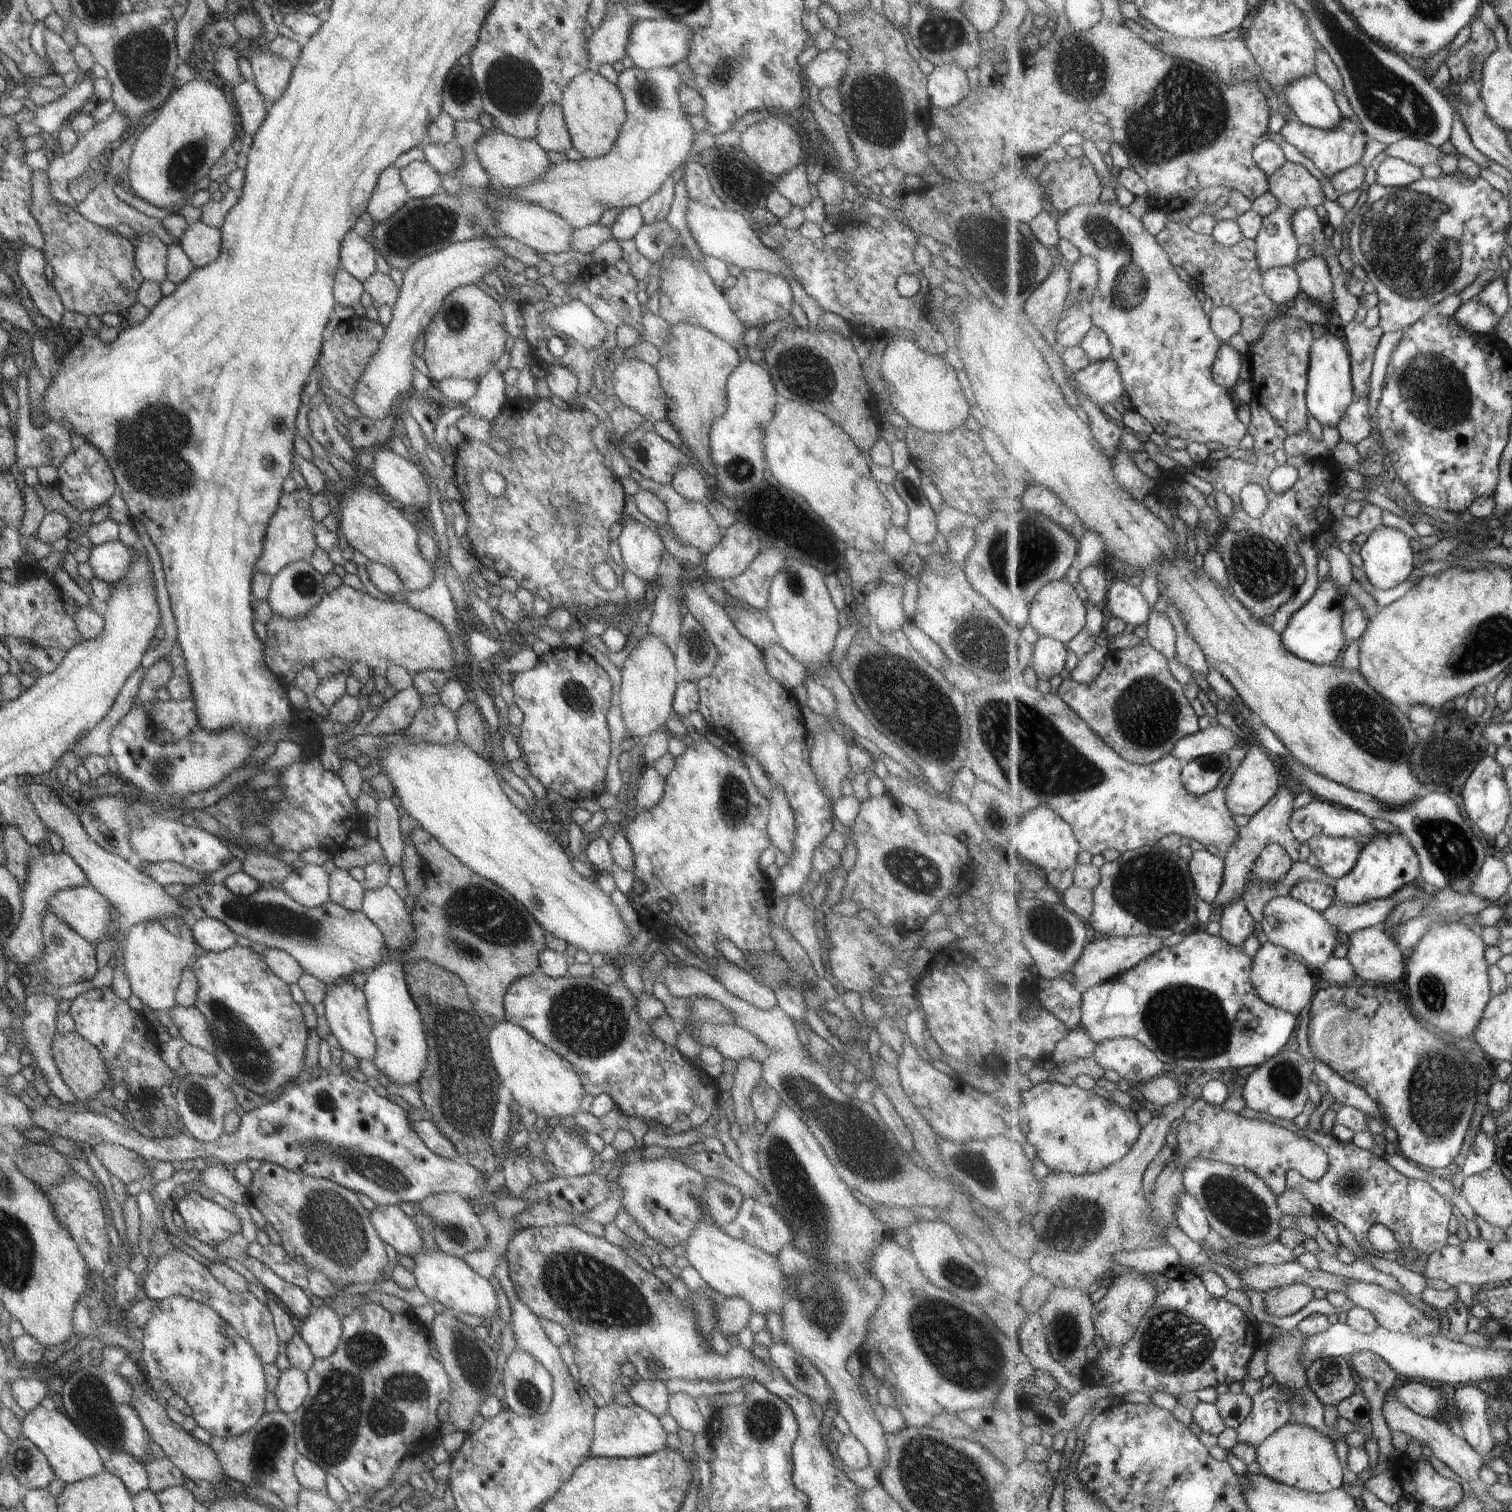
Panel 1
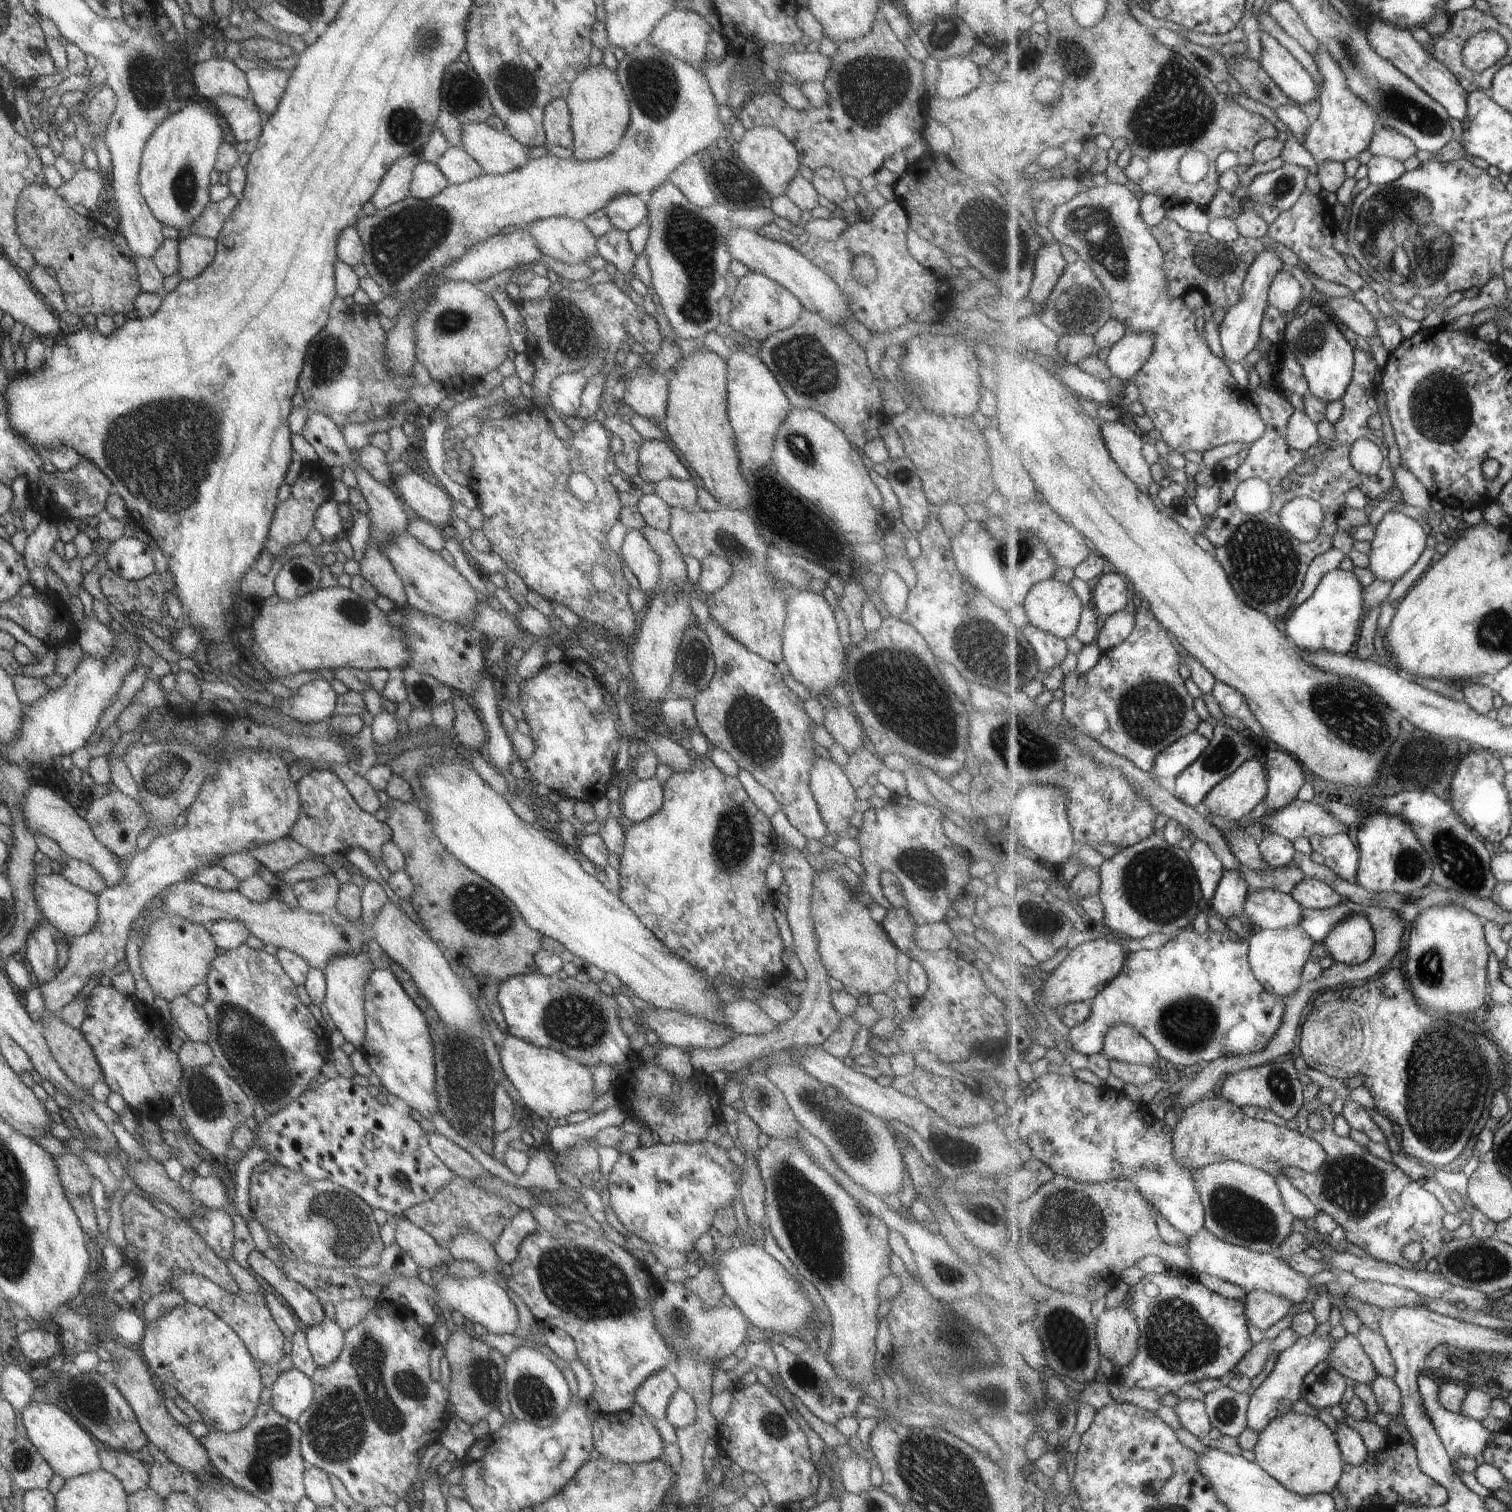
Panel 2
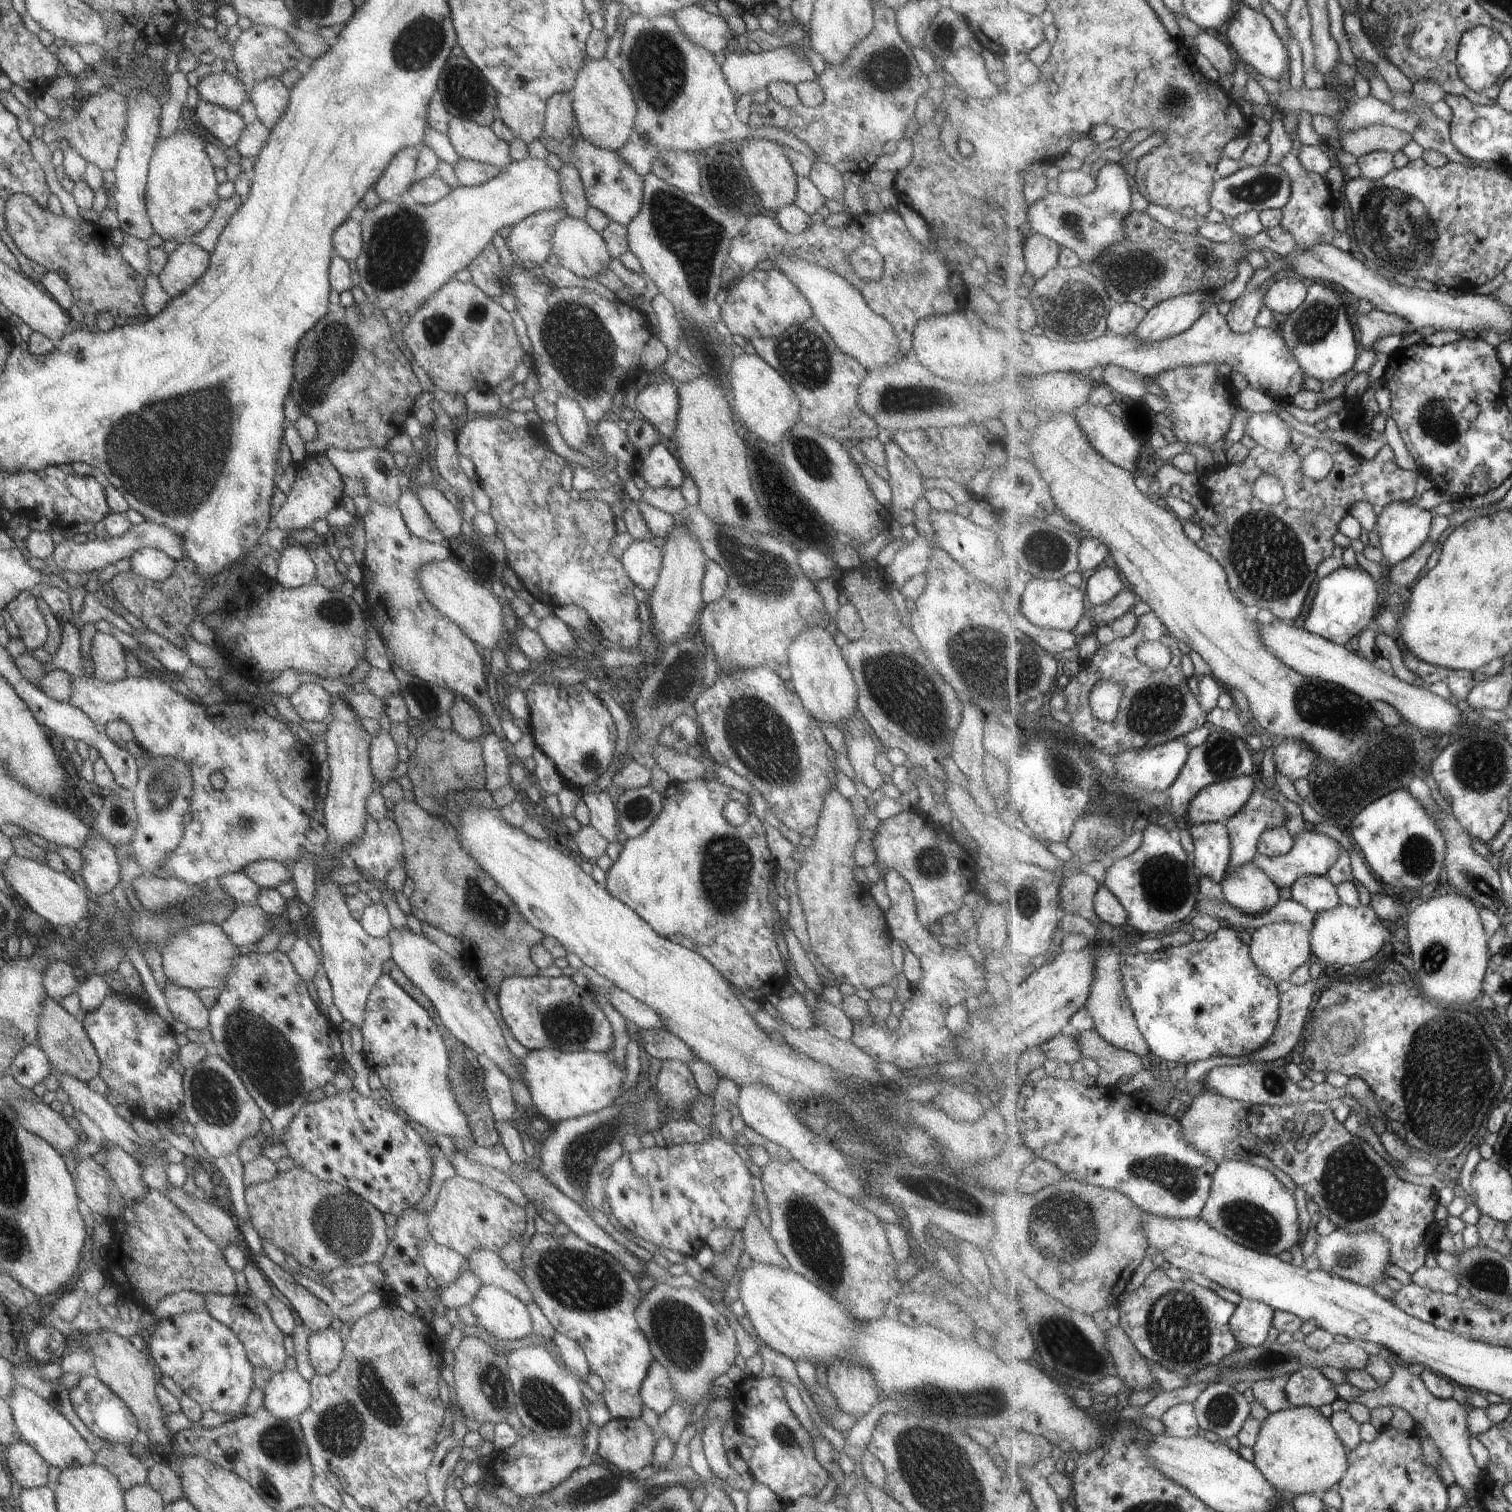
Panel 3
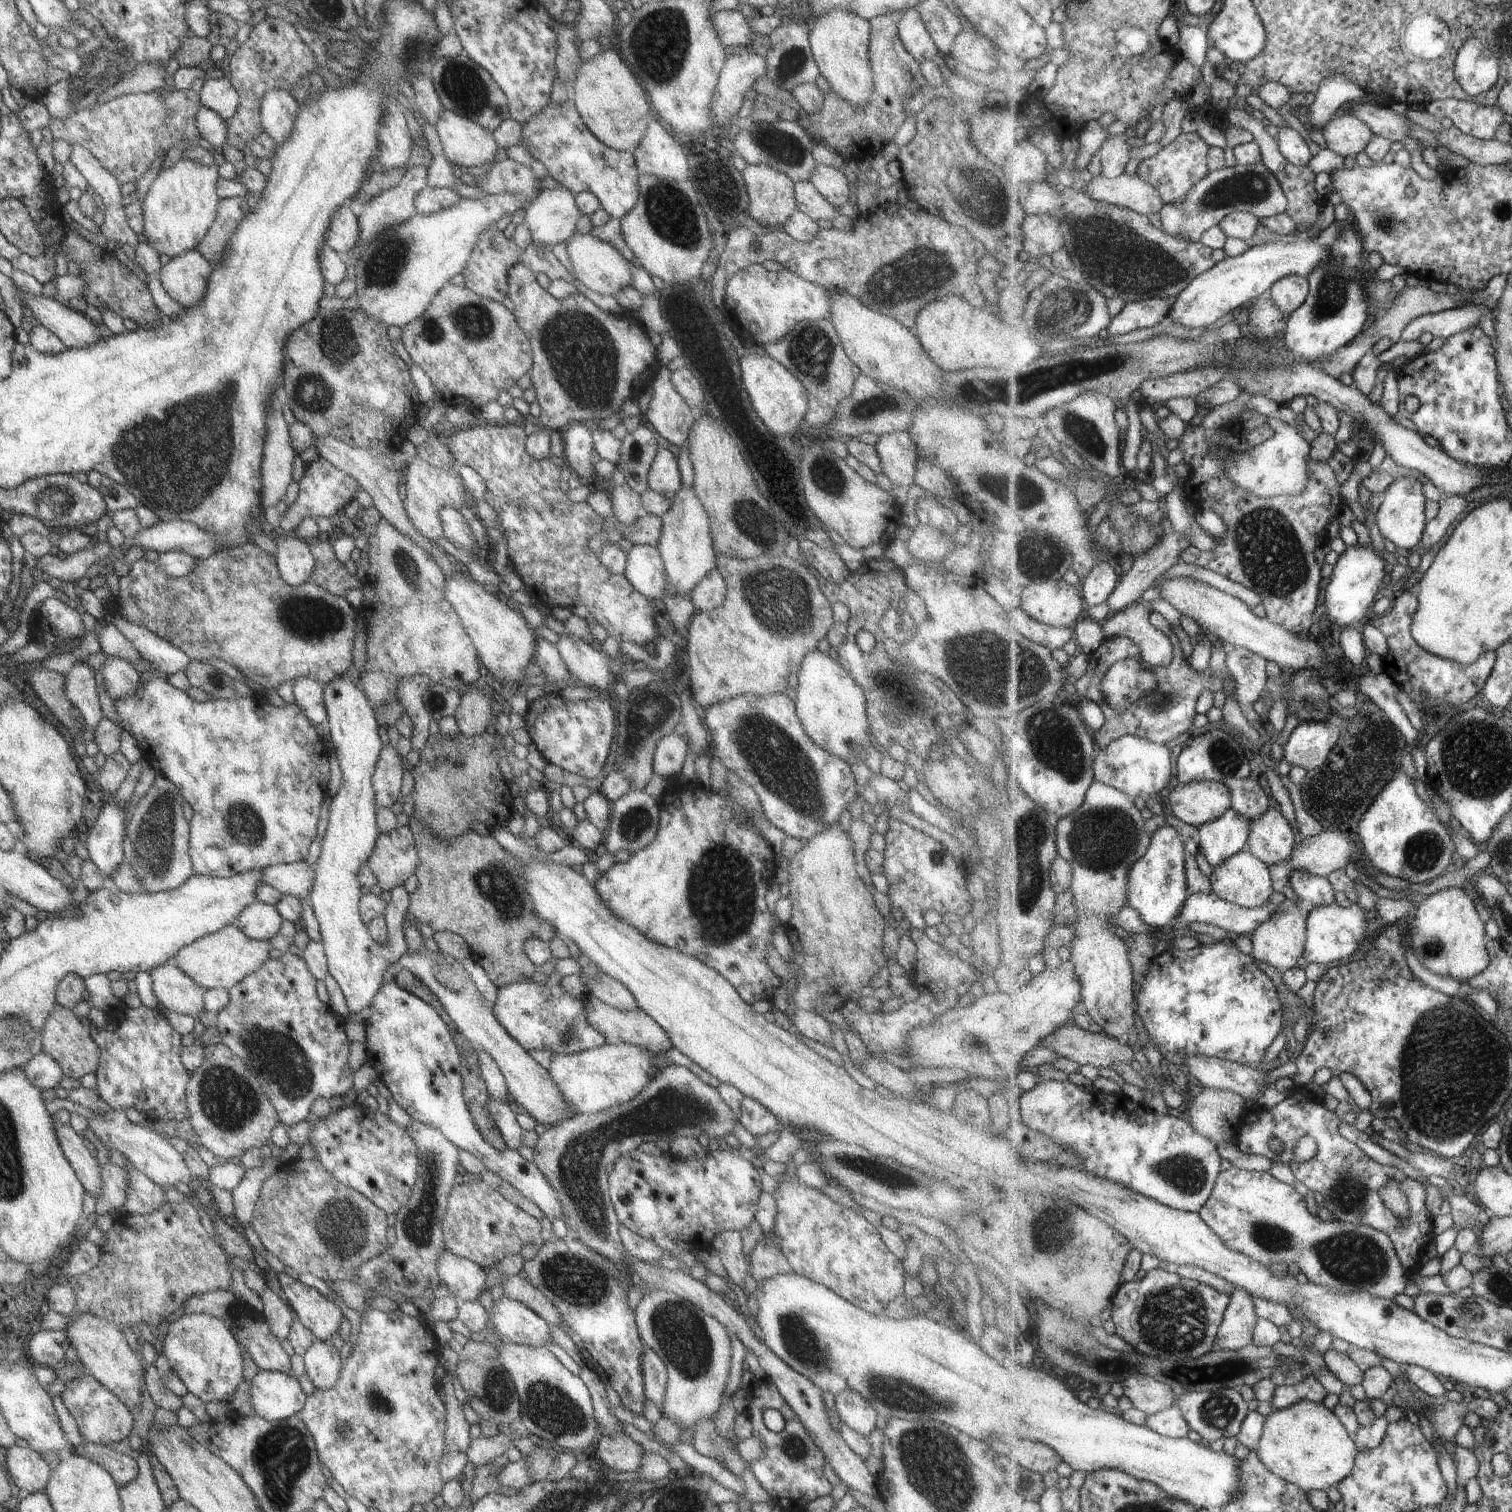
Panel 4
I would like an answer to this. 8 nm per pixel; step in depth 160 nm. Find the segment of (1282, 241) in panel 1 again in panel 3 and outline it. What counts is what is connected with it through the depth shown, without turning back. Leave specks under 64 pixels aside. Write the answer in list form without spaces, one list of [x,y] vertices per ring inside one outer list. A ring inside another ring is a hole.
[[[1257,289],[1243,298],[1237,298],[1226,316],[1229,326],[1238,333],[1252,331],[1256,327],[1255,318],[1263,306],[1265,306],[1264,297]]]

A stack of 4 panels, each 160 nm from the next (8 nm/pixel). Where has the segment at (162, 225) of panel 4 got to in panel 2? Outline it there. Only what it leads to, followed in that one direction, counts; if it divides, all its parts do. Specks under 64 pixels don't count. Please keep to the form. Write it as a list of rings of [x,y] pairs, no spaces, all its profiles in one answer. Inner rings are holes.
[[[182,102],[175,114],[169,114],[149,135],[144,144],[137,173],[138,187],[149,207],[149,212],[160,225],[176,228],[178,231],[188,226],[204,211],[210,201],[208,197],[209,172],[211,172],[221,139],[221,122],[210,102]]]

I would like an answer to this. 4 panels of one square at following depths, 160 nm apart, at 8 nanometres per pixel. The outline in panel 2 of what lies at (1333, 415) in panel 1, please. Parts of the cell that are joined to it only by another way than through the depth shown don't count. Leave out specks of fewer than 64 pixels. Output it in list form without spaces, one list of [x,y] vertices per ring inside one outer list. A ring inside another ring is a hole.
[[[1313,302],[1308,310],[1286,326],[1286,343],[1294,356],[1302,364],[1304,377],[1308,380],[1310,392],[1328,402],[1343,398],[1356,368],[1356,350],[1349,344],[1337,324],[1327,312],[1320,308],[1322,304]]]

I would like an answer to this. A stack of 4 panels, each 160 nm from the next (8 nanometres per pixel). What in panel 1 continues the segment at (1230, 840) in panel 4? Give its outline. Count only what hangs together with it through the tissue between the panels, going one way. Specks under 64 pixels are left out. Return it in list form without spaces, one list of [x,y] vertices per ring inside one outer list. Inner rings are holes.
[[[1201,849],[1192,853],[1189,866],[1198,895],[1202,900],[1214,906],[1221,888],[1224,887],[1225,860]]]

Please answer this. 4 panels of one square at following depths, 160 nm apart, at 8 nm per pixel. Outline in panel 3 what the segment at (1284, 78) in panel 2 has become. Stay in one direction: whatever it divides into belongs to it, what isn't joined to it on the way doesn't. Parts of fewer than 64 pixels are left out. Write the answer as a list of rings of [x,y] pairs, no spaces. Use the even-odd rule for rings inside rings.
[[[1240,2],[1235,16],[1230,20],[1226,29],[1226,37],[1229,41],[1230,51],[1235,53],[1237,60],[1242,60],[1247,69],[1252,68],[1267,78],[1277,80],[1285,72],[1285,66],[1289,64],[1287,50],[1273,30],[1271,20],[1261,11],[1251,8],[1249,4]]]

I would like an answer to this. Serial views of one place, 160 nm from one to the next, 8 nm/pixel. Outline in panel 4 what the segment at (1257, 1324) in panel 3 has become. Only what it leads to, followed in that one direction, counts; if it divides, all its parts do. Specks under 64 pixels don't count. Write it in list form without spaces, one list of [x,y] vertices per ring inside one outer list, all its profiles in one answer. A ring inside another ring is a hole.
[[[1234,1287],[1215,1348],[1238,1351],[1250,1345],[1259,1319],[1253,1296],[1244,1288]]]

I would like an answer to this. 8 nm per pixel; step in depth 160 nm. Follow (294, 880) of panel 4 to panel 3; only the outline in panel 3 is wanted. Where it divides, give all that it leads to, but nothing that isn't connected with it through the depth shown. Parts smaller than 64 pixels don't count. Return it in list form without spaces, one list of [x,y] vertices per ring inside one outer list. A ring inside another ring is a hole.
[[[267,859],[253,861],[247,867],[242,868],[240,872],[257,886],[266,889],[275,889],[281,882],[291,882],[291,871],[287,865]]]

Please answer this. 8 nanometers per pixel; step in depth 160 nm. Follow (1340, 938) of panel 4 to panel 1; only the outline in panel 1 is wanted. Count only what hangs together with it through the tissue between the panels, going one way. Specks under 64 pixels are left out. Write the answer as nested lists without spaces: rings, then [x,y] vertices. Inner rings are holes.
[[[1383,924],[1352,932],[1344,940],[1348,943],[1345,957],[1354,966],[1354,971],[1360,978],[1381,985],[1398,985],[1405,979],[1408,953],[1386,933]]]

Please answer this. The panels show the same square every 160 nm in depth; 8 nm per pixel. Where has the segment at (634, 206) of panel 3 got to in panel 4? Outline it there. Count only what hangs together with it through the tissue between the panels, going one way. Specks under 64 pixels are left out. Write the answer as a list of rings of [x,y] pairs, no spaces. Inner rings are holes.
[[[570,98],[559,104],[553,101],[524,122],[518,144],[547,169],[547,174],[567,187],[574,195],[591,192],[599,206],[610,216],[620,219],[635,204],[638,172],[630,151],[616,151],[599,142],[582,123]]]

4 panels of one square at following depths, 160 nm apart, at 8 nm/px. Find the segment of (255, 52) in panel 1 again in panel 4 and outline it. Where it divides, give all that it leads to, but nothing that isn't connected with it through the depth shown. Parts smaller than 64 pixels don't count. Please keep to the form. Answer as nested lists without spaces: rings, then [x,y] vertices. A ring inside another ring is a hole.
[[[268,90],[258,108],[261,130],[277,145],[285,142],[292,131],[297,109],[297,102],[289,91]]]

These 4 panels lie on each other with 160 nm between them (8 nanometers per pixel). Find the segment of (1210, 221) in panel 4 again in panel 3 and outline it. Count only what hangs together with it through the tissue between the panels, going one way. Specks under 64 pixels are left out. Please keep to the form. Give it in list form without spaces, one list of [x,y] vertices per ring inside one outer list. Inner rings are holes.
[[[1264,164],[1258,167],[1246,165],[1229,176],[1220,178],[1214,184],[1210,196],[1212,208],[1224,216],[1235,218],[1249,211],[1282,209],[1291,198],[1291,181],[1286,170],[1279,164]]]

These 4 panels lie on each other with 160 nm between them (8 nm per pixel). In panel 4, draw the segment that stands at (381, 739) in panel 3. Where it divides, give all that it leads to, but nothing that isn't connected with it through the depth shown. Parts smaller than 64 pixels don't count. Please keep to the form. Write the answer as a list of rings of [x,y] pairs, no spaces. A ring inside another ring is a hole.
[[[390,744],[382,746],[380,753],[378,754],[378,759],[376,765],[374,766],[374,771],[370,776],[370,783],[374,792],[374,805],[376,810],[379,807],[390,807],[393,802],[400,797],[399,788],[401,788],[401,774],[403,774],[403,765],[397,756],[396,749],[391,747]]]

